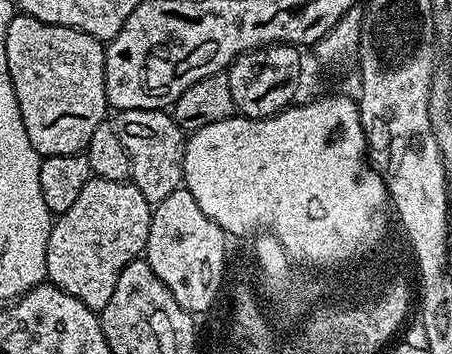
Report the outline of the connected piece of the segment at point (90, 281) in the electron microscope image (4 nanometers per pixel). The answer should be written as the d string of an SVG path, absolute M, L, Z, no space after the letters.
M90 177L86 185L82 185L82 193L78 193L74 205L55 216L50 237L46 245L46 276L47 282L53 283L58 289L70 293L70 297L78 297L82 305L91 311L99 312L106 305L110 305L110 297L114 293L114 285L118 285L118 273L130 265L130 261L141 258L144 246L150 237L150 217L153 204L142 197L142 189L133 183L119 183Z

